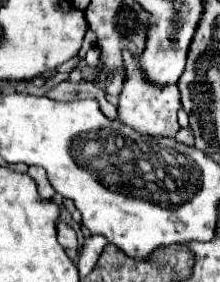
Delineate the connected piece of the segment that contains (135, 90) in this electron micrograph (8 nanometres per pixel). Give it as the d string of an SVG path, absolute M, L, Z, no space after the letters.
M135 64L135 68L127 74L123 82L123 90L119 96L119 120L131 128L135 128L141 134L153 134L153 136L169 136L173 138L179 130L177 124L177 110L181 108L179 88L173 86L157 86L149 82L149 78L143 74L141 66Z

